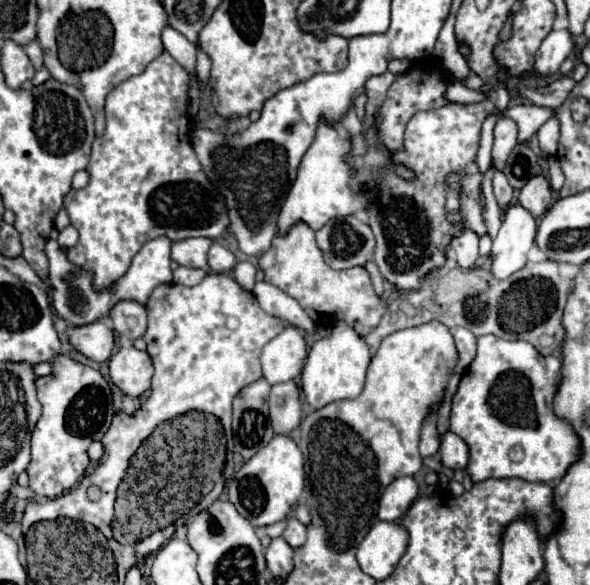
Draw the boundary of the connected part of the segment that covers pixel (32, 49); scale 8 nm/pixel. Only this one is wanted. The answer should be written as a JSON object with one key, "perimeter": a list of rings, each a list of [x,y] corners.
{"perimeter":[[[33,39],[31,43],[25,45],[25,53],[29,55],[29,59],[35,65],[35,69],[41,69],[43,67],[43,49],[41,49],[41,45],[39,45],[37,39]]]}

